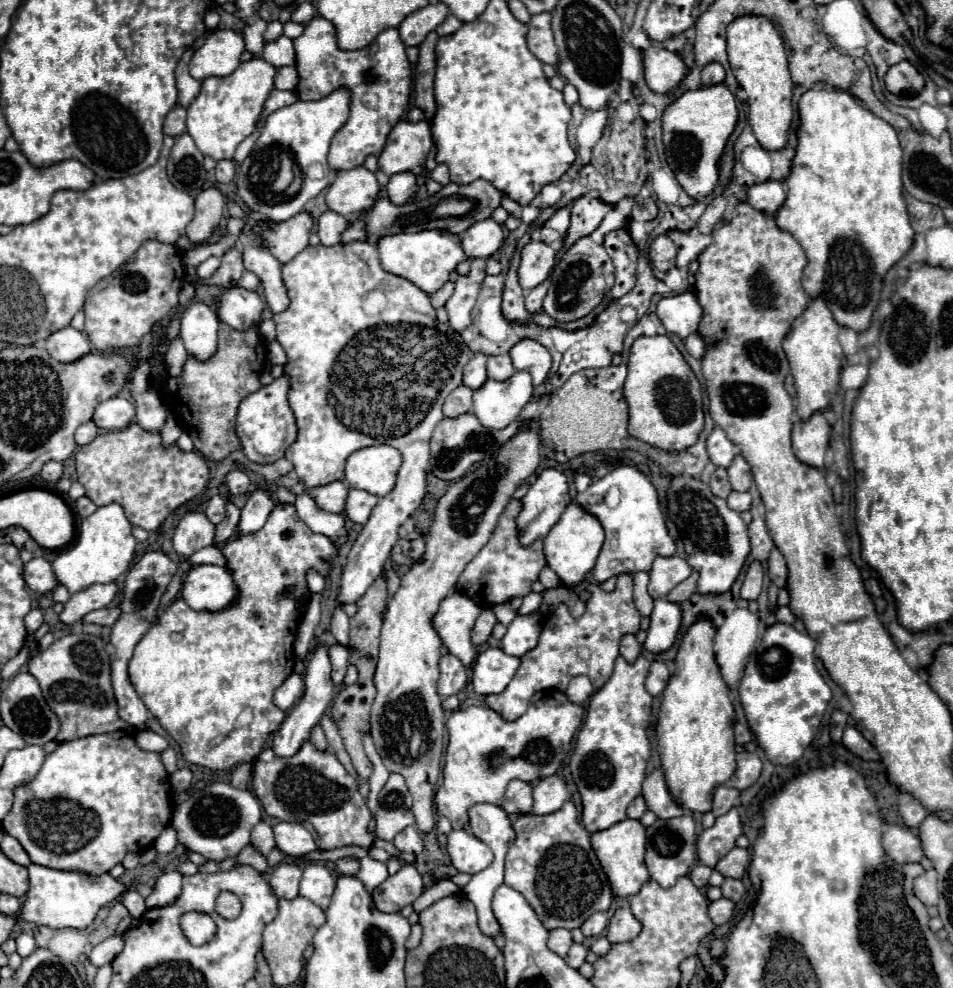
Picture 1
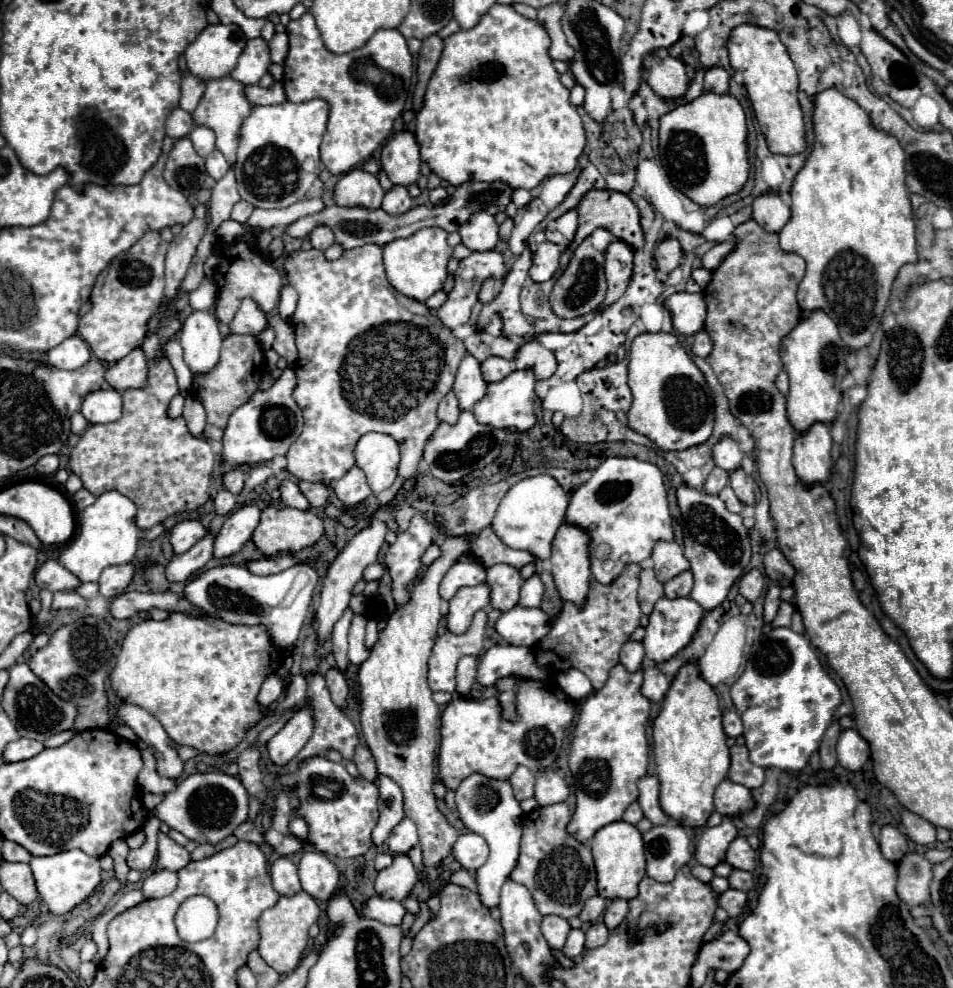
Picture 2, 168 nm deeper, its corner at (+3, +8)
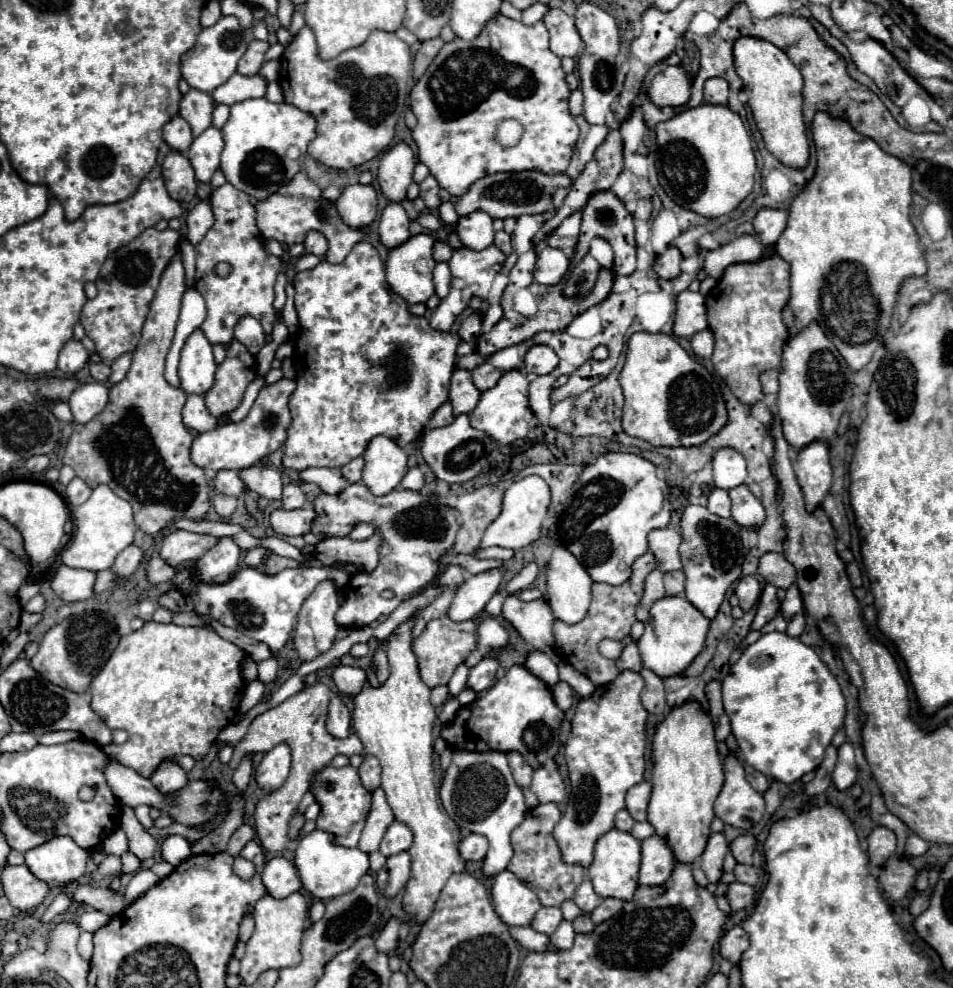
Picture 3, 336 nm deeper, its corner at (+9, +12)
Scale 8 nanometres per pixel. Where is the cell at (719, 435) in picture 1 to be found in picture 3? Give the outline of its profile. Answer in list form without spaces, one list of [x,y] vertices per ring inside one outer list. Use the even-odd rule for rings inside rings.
[[[719,448],[713,456],[713,474],[713,484],[723,490],[731,490],[739,484],[745,484],[747,470],[743,456],[733,448]]]

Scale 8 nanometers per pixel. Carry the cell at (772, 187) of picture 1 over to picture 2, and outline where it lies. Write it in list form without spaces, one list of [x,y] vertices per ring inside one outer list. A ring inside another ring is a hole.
[[[775,192],[755,198],[753,220],[757,220],[757,224],[761,224],[761,228],[765,228],[765,232],[777,234],[789,222],[789,218],[791,218],[789,206]]]

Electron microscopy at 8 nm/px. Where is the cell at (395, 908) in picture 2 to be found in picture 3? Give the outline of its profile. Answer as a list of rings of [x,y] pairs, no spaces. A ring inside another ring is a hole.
[[[393,916],[385,922],[385,926],[379,930],[377,934],[377,940],[375,940],[375,946],[381,950],[381,952],[389,952],[395,948],[397,944],[397,936],[399,936],[399,920]]]

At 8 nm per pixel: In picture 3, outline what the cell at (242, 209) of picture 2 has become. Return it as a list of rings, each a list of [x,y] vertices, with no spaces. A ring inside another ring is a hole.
[[[223,184],[213,190],[211,204],[215,214],[215,224],[205,234],[203,242],[195,246],[197,250],[195,288],[203,294],[207,302],[207,318],[201,324],[201,330],[205,332],[211,344],[217,344],[217,342],[229,344],[229,340],[233,338],[233,326],[241,316],[249,314],[253,318],[259,318],[263,330],[269,334],[275,322],[273,286],[275,286],[281,260],[277,256],[267,254],[261,248],[261,236],[255,222],[257,208],[255,208],[255,202],[245,192],[239,192],[231,184]],[[219,262],[227,262],[231,266],[229,276],[219,276],[215,272],[215,266]]]

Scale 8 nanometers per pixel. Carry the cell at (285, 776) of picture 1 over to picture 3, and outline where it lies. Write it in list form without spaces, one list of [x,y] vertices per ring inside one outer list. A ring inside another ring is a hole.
[[[325,766],[319,770],[313,778],[311,792],[315,794],[315,800],[321,806],[319,818],[315,820],[317,830],[329,832],[335,836],[335,844],[341,844],[345,848],[355,848],[361,836],[361,830],[365,826],[369,808],[371,808],[371,792],[363,788],[359,774],[353,766],[343,766],[343,768],[333,768]]]

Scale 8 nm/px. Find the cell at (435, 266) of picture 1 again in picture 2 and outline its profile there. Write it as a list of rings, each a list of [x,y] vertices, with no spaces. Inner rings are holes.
[[[423,228],[409,238],[393,240],[383,246],[383,264],[391,286],[407,298],[425,302],[429,296],[443,288],[447,278],[447,262],[451,256],[451,246],[447,244],[447,234],[441,228]]]

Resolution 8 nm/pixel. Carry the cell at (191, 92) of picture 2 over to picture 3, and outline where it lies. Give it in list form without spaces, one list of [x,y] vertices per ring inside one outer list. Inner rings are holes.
[[[191,88],[179,102],[179,114],[191,124],[193,136],[199,136],[203,130],[211,126],[213,108],[215,108],[215,102],[211,94],[205,94],[195,88]]]

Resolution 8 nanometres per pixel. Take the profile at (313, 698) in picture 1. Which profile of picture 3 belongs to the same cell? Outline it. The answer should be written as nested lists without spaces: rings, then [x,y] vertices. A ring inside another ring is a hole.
[[[281,742],[275,748],[271,748],[261,760],[261,764],[257,766],[257,772],[255,772],[257,784],[269,790],[279,788],[287,778],[289,764],[291,764],[291,748],[287,742]]]

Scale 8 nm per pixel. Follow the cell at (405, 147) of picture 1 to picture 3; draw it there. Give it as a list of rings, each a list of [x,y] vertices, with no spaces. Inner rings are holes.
[[[397,142],[391,150],[383,154],[379,162],[377,180],[387,200],[401,202],[405,198],[405,190],[413,182],[413,168],[415,154],[405,142]]]

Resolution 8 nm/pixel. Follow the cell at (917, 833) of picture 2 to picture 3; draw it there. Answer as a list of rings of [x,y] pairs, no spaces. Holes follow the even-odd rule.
[[[909,834],[907,846],[905,846],[905,856],[919,856],[919,854],[925,854],[929,846],[931,846],[931,844],[929,844],[927,840],[923,840],[923,838],[915,836],[915,834]]]

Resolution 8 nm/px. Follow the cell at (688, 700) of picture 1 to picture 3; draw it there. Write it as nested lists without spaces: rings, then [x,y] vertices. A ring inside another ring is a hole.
[[[687,700],[665,716],[665,720],[657,726],[651,742],[651,760],[653,760],[653,792],[649,804],[649,822],[655,826],[657,836],[667,836],[671,840],[671,848],[675,848],[677,862],[693,862],[703,854],[707,844],[707,836],[711,834],[709,824],[713,822],[713,802],[723,786],[723,762],[717,752],[717,740],[713,736],[713,722],[709,714],[697,700]]]

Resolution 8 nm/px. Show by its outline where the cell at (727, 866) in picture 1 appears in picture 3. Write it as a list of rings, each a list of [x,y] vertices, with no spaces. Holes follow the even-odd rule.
[[[743,834],[743,836],[735,838],[729,844],[729,848],[731,848],[731,852],[739,864],[753,864],[753,860],[751,860],[751,854],[755,850],[755,838],[753,836]]]

